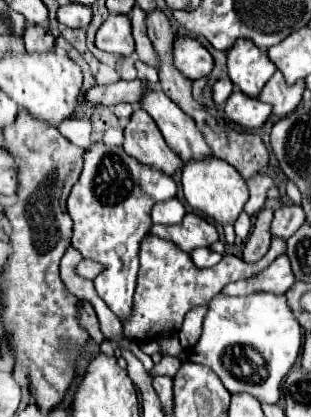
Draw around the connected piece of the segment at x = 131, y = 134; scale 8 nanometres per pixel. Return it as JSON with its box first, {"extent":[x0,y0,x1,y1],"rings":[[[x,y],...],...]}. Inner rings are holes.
{"extent":[124,108,184,176],"rings":[[[142,108],[135,109],[124,128],[124,152],[166,176],[174,176],[174,172],[184,166],[182,158],[164,142],[156,122]]]}

